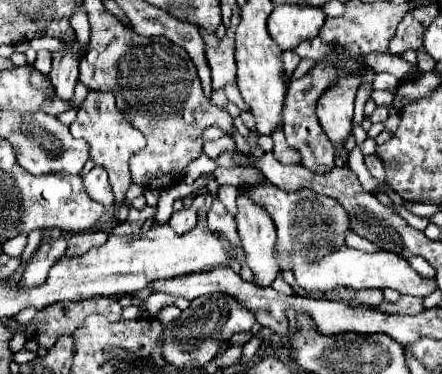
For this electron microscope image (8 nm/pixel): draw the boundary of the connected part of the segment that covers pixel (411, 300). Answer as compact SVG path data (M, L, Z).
M401 296L399 302L383 302L383 306L377 306L377 310L391 310L393 314L421 314L423 308L423 298L419 296Z

